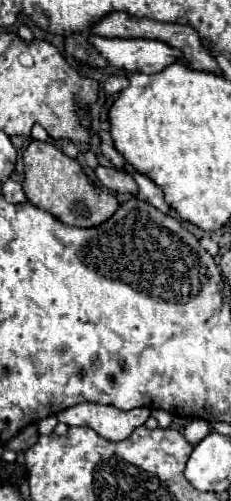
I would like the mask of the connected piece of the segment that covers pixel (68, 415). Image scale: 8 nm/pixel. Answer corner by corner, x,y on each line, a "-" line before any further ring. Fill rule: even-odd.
79,403
73,407
67,407
57,413
57,419
61,423
71,425
87,425
95,429
101,437
111,441
127,439
133,429
143,425
151,411
147,407
137,407
131,411
119,411
111,405
97,405
97,403

